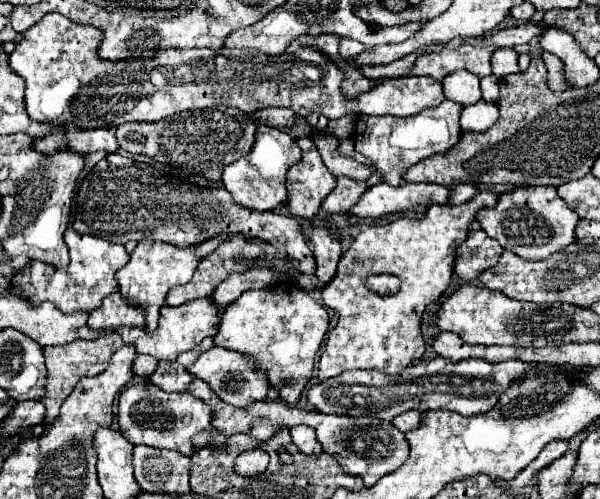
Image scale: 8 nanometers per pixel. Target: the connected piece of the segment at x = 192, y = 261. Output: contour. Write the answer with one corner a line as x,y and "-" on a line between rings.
141,239
131,253
131,261
115,273
119,291
121,295
131,303
131,305
143,305
147,311
147,331
155,331
157,319
159,319
159,309
165,303
167,291
175,285
185,285
191,281
195,269
199,265
199,259
195,257
195,247
189,249
177,249
169,243
161,241
149,241

